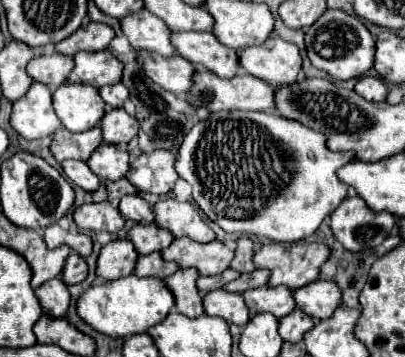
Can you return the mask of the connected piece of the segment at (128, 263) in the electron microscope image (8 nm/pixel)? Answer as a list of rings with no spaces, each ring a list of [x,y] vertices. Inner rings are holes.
[[[128,239],[110,241],[100,251],[96,273],[100,279],[106,279],[106,281],[128,277],[136,267],[136,259],[138,259],[138,253],[134,245],[128,243]]]

